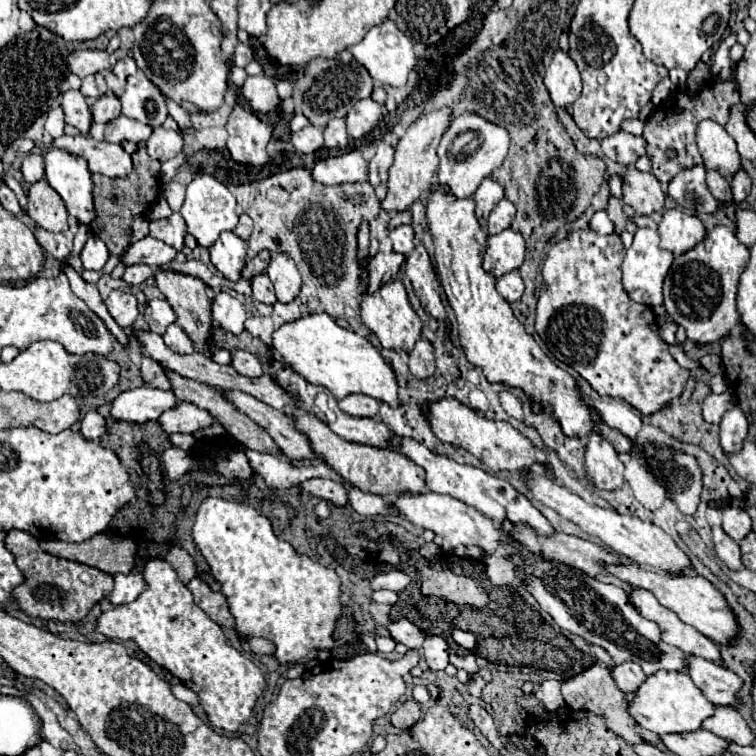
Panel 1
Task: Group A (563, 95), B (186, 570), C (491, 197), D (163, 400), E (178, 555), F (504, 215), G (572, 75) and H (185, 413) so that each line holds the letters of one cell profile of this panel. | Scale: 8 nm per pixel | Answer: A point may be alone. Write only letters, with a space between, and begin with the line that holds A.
A G
B E
C
D
F
H

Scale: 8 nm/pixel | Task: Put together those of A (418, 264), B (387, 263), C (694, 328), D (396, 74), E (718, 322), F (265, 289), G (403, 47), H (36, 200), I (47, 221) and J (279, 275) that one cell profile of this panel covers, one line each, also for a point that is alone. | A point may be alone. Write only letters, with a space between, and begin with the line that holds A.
A
B
C E
D G
F
H I
J

